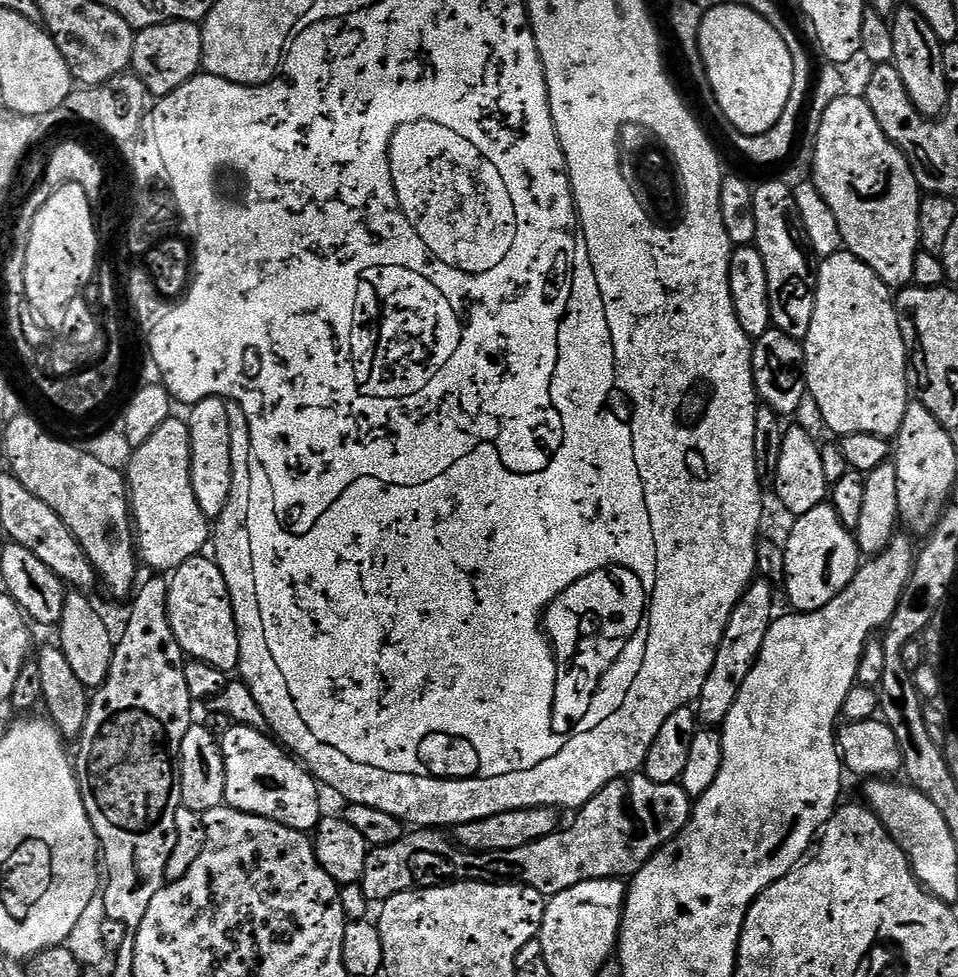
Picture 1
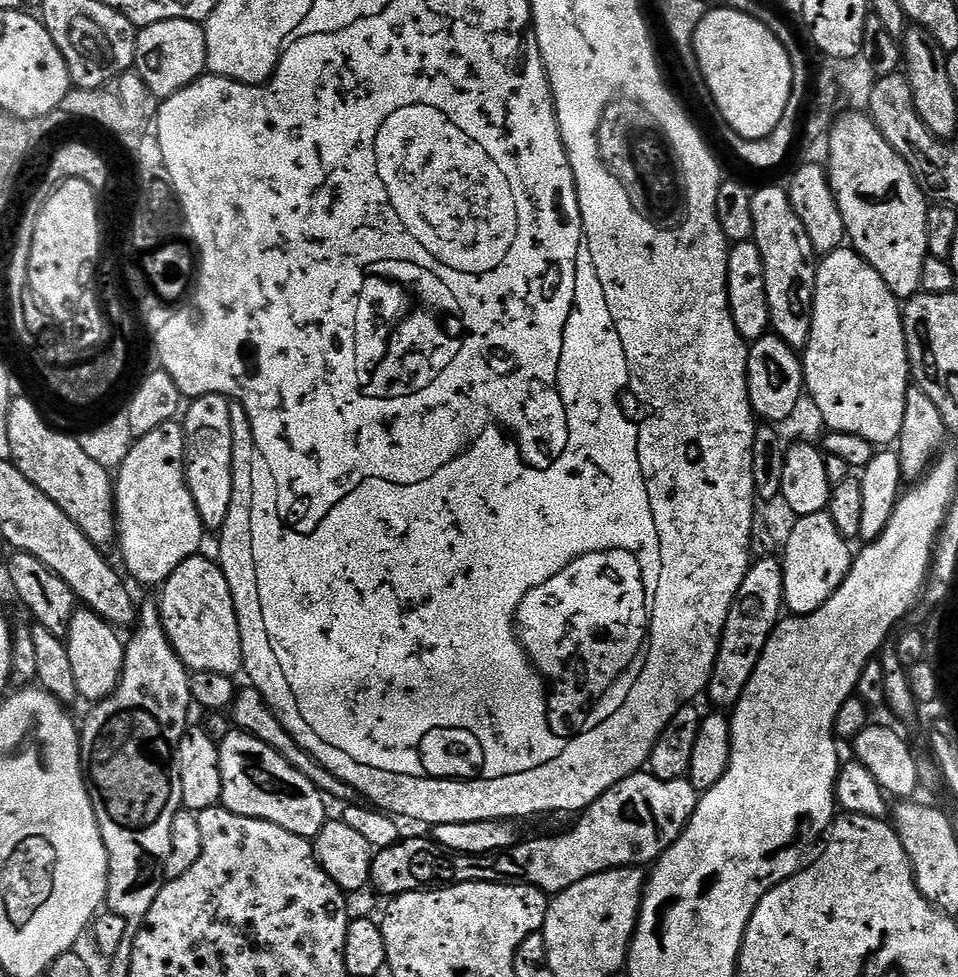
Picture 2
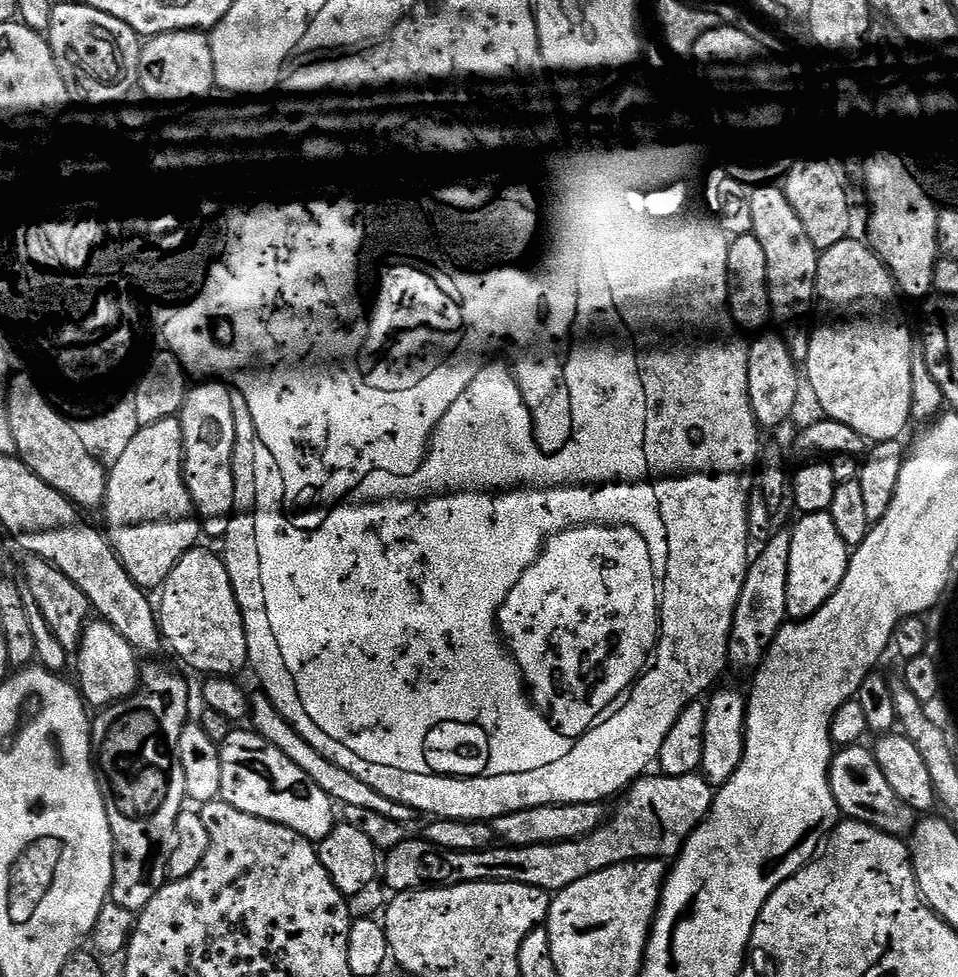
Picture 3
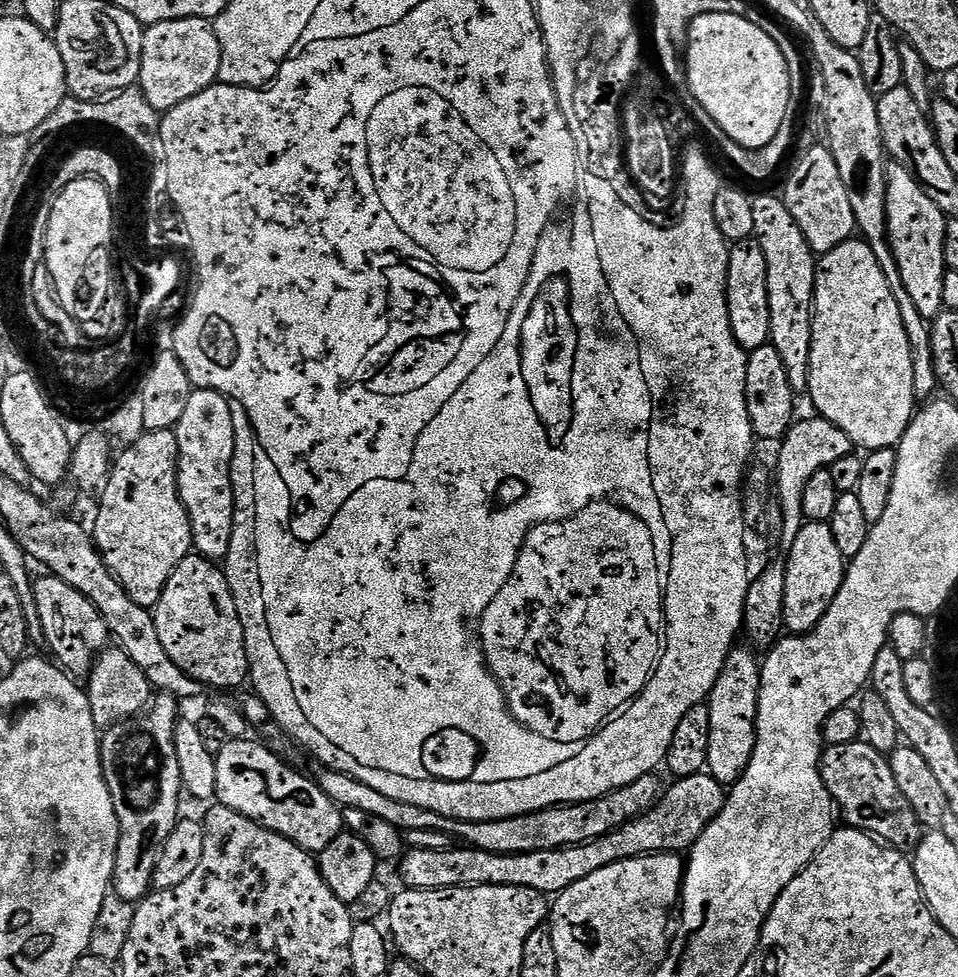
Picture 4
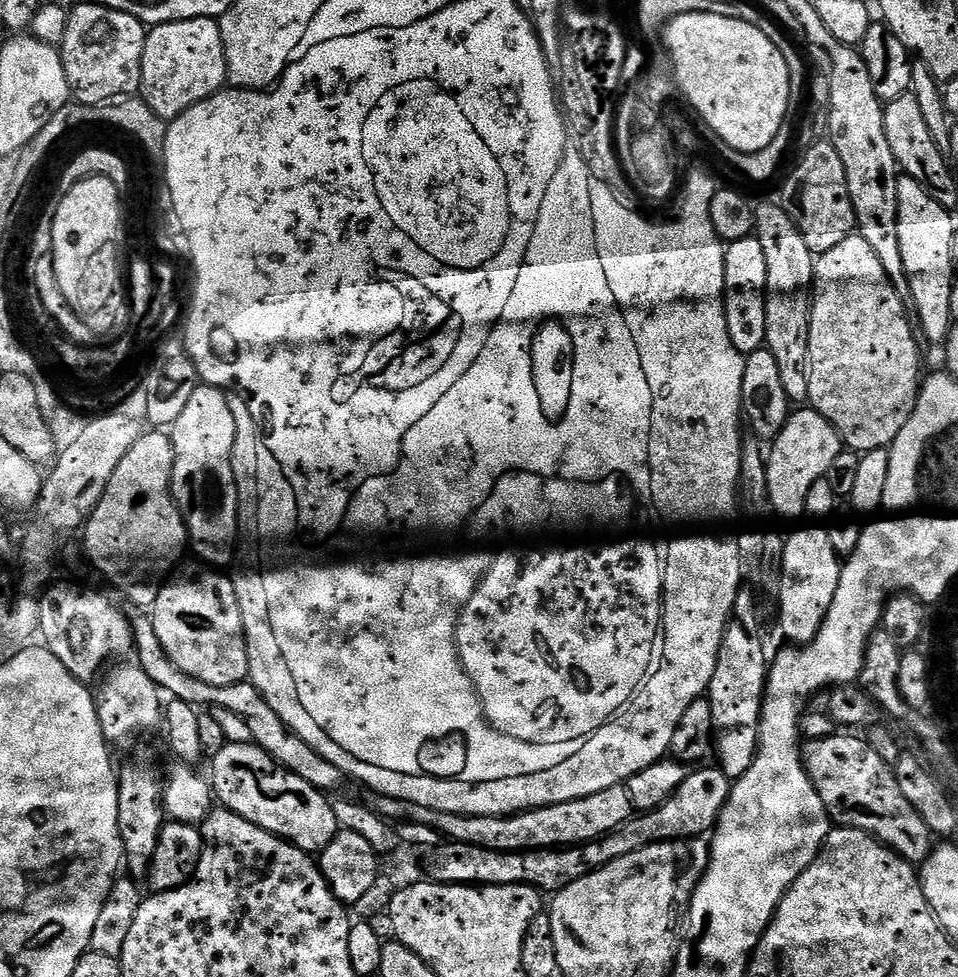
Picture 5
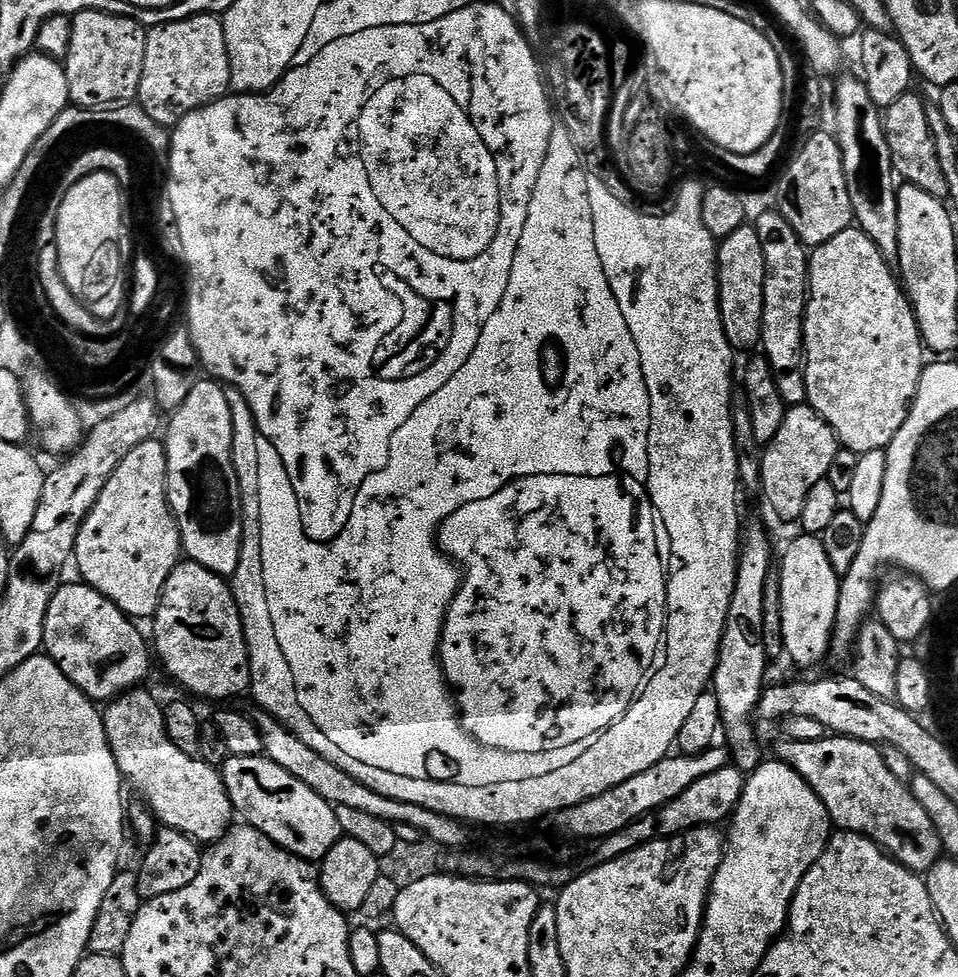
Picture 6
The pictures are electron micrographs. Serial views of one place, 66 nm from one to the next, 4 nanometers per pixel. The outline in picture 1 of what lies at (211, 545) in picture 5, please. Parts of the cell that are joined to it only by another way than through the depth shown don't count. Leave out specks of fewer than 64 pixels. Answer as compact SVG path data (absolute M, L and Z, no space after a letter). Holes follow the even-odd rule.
M211 396L191 405L186 423L192 443L192 485L194 498L202 506L204 515L218 518L230 498L232 485L232 451L230 450L230 417L226 415L227 403L221 397Z

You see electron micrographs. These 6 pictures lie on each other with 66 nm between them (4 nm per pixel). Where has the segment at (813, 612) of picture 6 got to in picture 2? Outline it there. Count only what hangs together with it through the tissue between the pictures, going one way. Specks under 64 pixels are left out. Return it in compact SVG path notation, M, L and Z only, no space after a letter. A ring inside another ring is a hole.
M827 511L799 517L788 541L782 544L784 570L784 608L794 616L808 616L817 612L842 586L852 568L854 552L849 541L834 526Z

